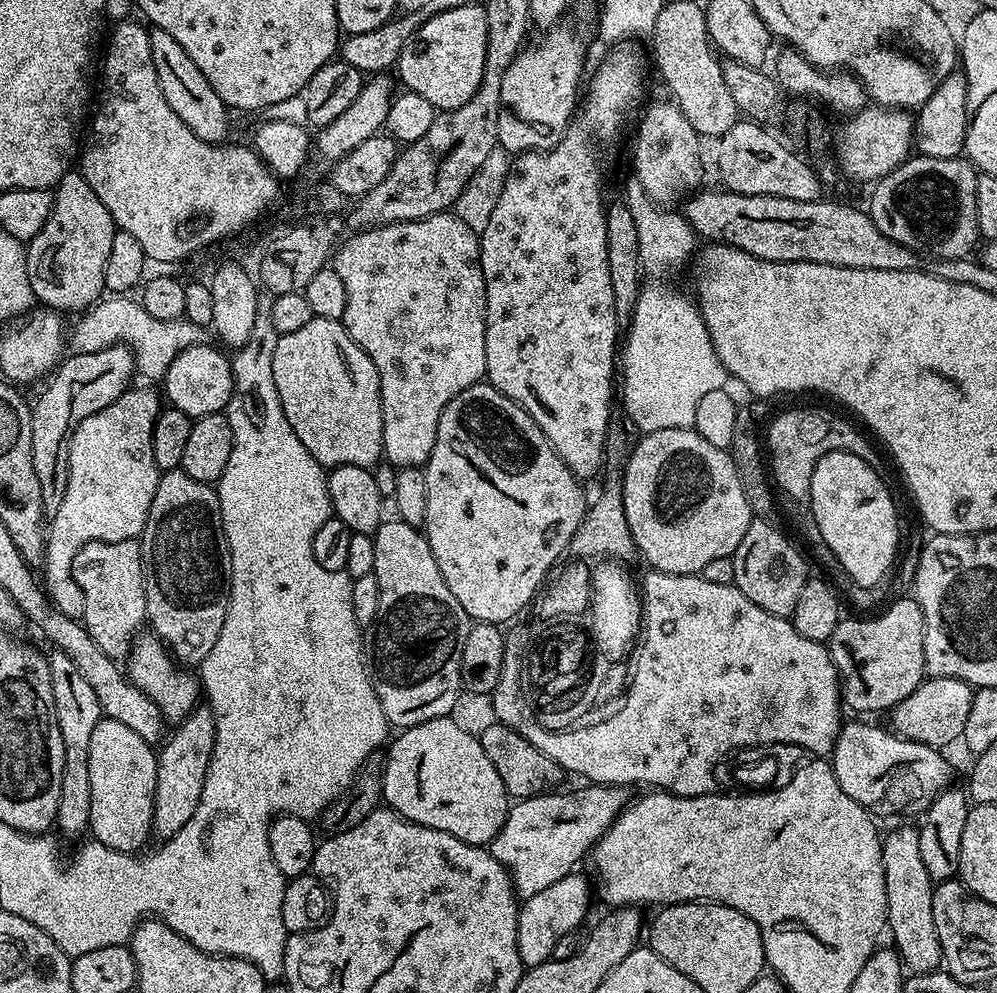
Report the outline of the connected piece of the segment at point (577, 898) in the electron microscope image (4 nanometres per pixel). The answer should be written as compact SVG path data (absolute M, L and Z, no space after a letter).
M579 874L566 878L558 878L554 886L546 886L546 890L527 897L520 904L518 918L518 958L522 958L525 969L538 966L552 959L554 946L558 946L558 938L567 932L575 932L581 927L584 915L588 912L588 903L594 900L594 892L590 880Z

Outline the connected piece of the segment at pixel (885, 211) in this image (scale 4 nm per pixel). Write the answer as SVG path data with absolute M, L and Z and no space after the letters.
M916 154L899 164L889 176L882 176L875 181L873 188L876 189L873 190L872 201L866 204L866 208L874 226L878 226L878 230L882 230L886 238L894 238L894 242L938 260L965 258L971 253L968 251L972 247L977 247L976 240L981 239L974 202L977 175L977 169L967 159L930 158Z

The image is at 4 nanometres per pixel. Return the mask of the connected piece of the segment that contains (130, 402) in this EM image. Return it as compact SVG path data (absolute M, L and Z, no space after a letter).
M129 387L127 392L110 402L110 406L98 410L98 414L90 414L90 418L86 418L73 430L68 441L68 485L58 510L51 513L50 523L46 528L42 565L42 586L48 599L63 616L80 618L84 615L86 602L82 598L82 586L78 586L78 582L74 582L72 577L72 563L78 550L95 540L122 542L137 539L146 526L150 502L154 502L154 490L162 473L154 462L152 431L162 400L150 389L136 387Z

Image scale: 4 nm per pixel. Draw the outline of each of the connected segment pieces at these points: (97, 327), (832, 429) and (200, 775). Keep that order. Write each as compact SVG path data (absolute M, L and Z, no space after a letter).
M108 296L92 306L79 317L73 332L71 329L68 346L74 353L93 353L111 345L123 343L127 345L135 358L139 375L148 378L163 379L166 370L174 358L192 344L203 343L207 339L207 331L194 326L183 318L165 322L153 318L146 313L137 299L130 296Z
M792 408L782 413L769 426L768 444L766 440L766 456L770 461L770 476L775 487L780 487L790 499L804 502L810 494L814 466L818 466L827 452L849 452L858 454L858 458L863 460L875 461L876 452L864 441L865 433L851 419L848 420L832 412L819 412L816 408Z
M197 706L185 720L179 721L176 733L163 741L156 757L156 785L154 786L154 818L152 831L161 841L169 840L198 810L202 798L202 786L206 782L206 770L210 766L210 754L214 750L216 731L212 709Z

